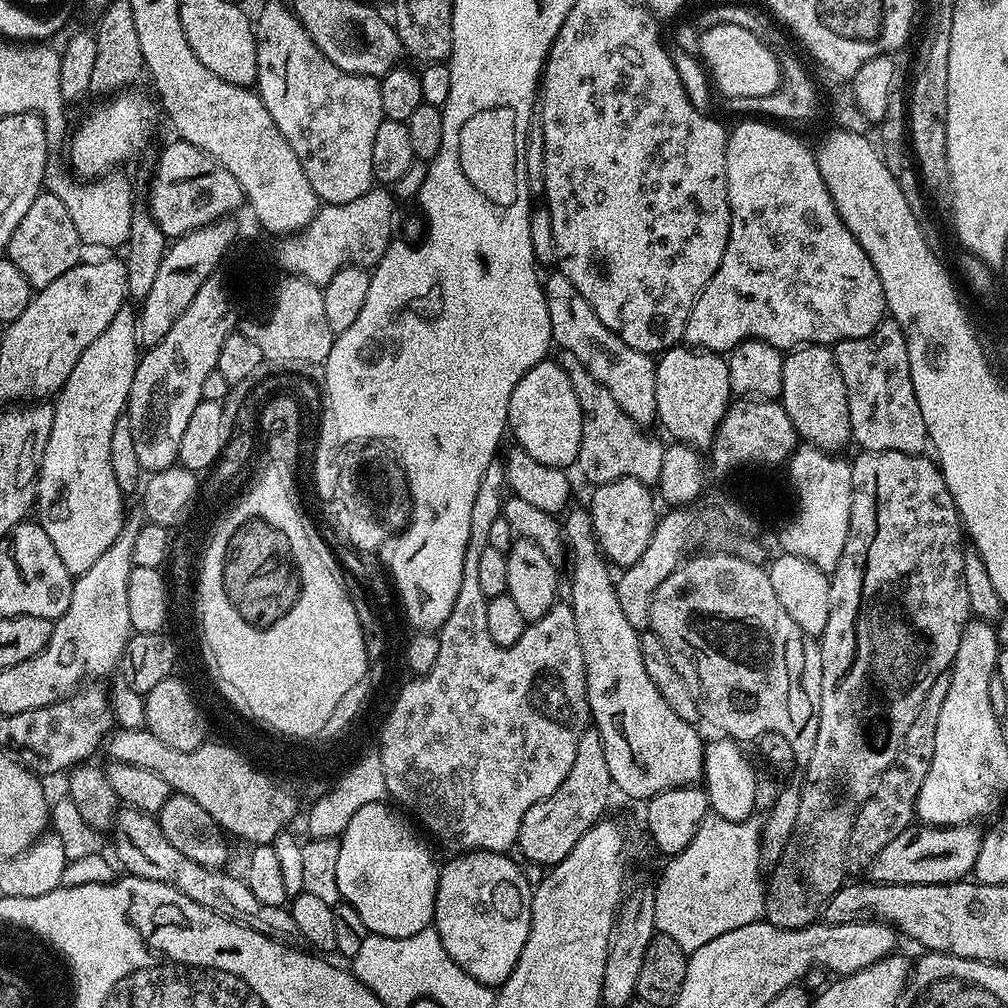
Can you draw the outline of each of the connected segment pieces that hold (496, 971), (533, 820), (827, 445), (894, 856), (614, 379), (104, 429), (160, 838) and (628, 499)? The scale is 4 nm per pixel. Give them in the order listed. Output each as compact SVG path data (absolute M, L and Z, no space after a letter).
M465 852L453 855L451 859L449 864L445 863L441 867L438 878L434 917L438 938L442 938L446 954L450 954L450 958L454 958L454 962L458 962L466 974L489 986L505 984L530 934L534 888L527 884L522 868L512 861L511 855L503 852Z
M595 726L588 727L578 742L578 754L574 758L574 766L570 766L570 774L562 781L562 786L550 794L550 798L542 798L542 802L534 802L530 810L526 810L526 818L522 818L522 826L516 839L518 849L530 863L543 866L555 866L578 846L578 838L586 834L605 815L608 799L614 796L614 785L610 778L610 766L606 766L606 750L602 746L600 731Z
M805 344L799 348L791 349L784 357L782 390L778 400L783 405L786 414L789 415L790 422L793 423L799 439L805 445L836 454L844 450L840 448L850 444L852 427L850 426L850 406L846 398L846 382L842 382L842 374L838 370L831 347L823 344Z
M976 824L934 828L913 826L902 830L894 842L886 842L870 865L871 879L878 884L955 884L973 871L978 858L981 829Z
M552 270L543 281L546 294L546 306L550 310L550 330L552 339L563 351L574 354L586 370L610 394L614 394L614 402L634 418L641 426L648 426L656 420L656 360L649 353L634 350L634 346L626 346L622 338L618 338L606 326L602 326L602 318L594 314L592 304L582 298L582 294L574 286L568 275L560 270Z
M128 306L120 308L118 314L114 314L114 322L110 322L110 326L106 326L106 330L102 330L102 334L98 334L98 338L94 338L94 342L90 346L86 346L86 350L82 350L82 358L78 358L78 362L74 362L74 370L70 370L70 378L66 378L66 382L60 387L59 392L56 393L54 397L54 426L50 430L50 438L46 442L46 450L40 463L40 476L36 479L35 507L38 509L38 512L40 508L38 522L46 530L46 535L50 537L50 542L54 542L54 550L58 550L58 558L62 558L66 570L70 570L73 574L90 570L90 566L94 566L94 562L98 562L98 558L102 558L102 554L106 554L106 550L110 550L114 538L118 538L118 534L122 530L126 519L126 511L124 512L124 500L126 500L126 496L118 486L118 478L114 478L114 466L110 466L110 438L114 438L119 425L116 423L119 420L121 423L122 417L125 415L128 407L130 386L134 382L136 361L142 355L141 349L138 347L138 337L136 334L138 316L133 309L131 312L130 308Z
M125 807L117 813L113 834L115 859L127 875L174 886L174 890L186 894L186 898L198 902L198 906L206 906L206 910L214 910L214 914L250 930L258 930L258 934L266 934L266 938L271 940L293 946L301 943L298 926L294 926L294 918L285 905L263 903L239 875L231 876L228 870L198 866L198 862L188 860L186 854L178 851L167 840L166 834L162 834L162 826L155 815Z
M618 478L614 482L597 484L591 491L592 501L586 504L586 511L592 518L592 531L596 534L596 542L601 553L606 557L609 565L616 567L617 564L617 569L623 570L634 566L634 562L638 562L638 558L642 558L646 546L650 546L650 538L656 529L658 500L653 489L634 478Z

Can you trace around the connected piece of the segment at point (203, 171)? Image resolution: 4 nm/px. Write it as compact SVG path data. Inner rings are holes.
M173 139L173 144L165 146L152 176L152 189L148 192L146 203L154 222L169 238L184 236L198 230L215 220L231 217L245 207L244 191L238 186L238 178L226 170L212 156L207 156L198 146L190 146L185 140Z

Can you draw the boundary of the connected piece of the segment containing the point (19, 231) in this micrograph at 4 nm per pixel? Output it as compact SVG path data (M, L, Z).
M41 190L38 198L34 198L34 203L30 205L30 210L26 210L22 222L18 222L14 234L10 234L6 259L14 262L18 270L22 270L26 282L30 282L33 290L39 290L50 286L50 282L55 282L61 274L66 274L66 270L81 263L80 251L82 245L77 227L74 226L65 203L54 193Z

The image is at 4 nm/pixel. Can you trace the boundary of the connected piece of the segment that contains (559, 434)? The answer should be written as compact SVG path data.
M545 358L542 363L535 364L530 370L526 370L526 374L522 374L518 386L514 386L514 390L510 394L508 428L510 436L516 439L513 441L519 448L526 450L526 454L530 454L530 458L534 458L534 462L542 462L546 466L565 470L571 469L576 464L578 450L582 446L583 425L584 411L580 409L580 399L576 397L574 386L566 374L566 370L562 370L560 363L555 359Z

